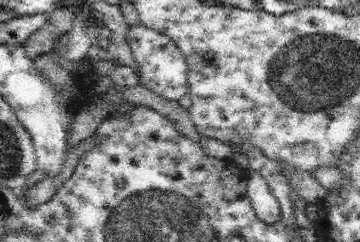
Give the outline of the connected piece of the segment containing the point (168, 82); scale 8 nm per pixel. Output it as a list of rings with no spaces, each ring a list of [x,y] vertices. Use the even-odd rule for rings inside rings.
[[[140,24],[129,26],[126,41],[132,56],[139,64],[138,75],[145,88],[167,100],[179,100],[188,93],[188,67],[185,56],[169,36]]]

